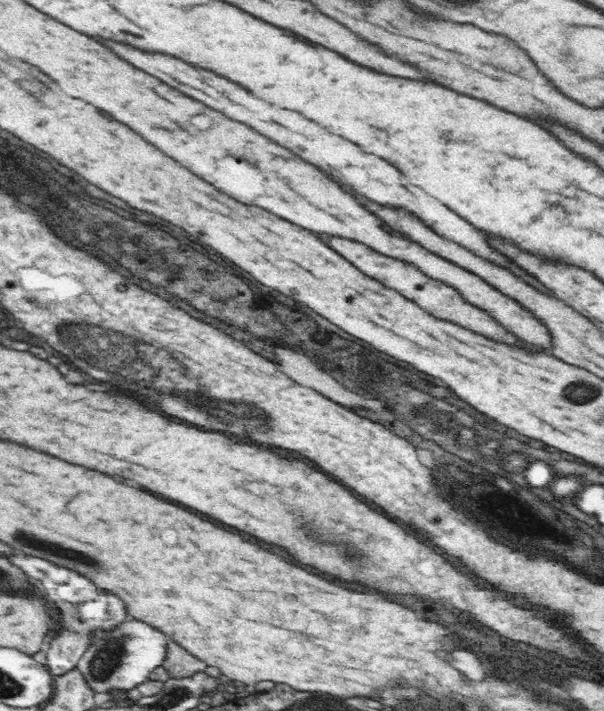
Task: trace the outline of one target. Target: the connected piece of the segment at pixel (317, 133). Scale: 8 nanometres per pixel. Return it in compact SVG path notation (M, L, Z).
M104 42L104 44L106 44L112 52L116 52L120 58L124 58L124 60L128 60L130 64L134 64L136 68L140 68L140 70L144 70L144 72L156 76L156 78L160 78L162 82L170 84L172 88L178 88L178 90L184 92L186 96L190 96L190 98L194 98L194 100L200 100L200 102L204 102L206 106L210 106L210 108L214 108L214 110L226 114L228 118L248 124L248 126L254 128L256 132L260 132L260 134L264 134L266 138L278 142L280 146L290 148L294 154L302 156L306 162L310 162L310 164L313 164L314 166L320 166L325 173L330 174L333 178L337 178L343 186L348 186L349 190L356 190L358 194L365 196L372 200L372 202L378 202L380 206L406 206L406 210L410 210L410 214L418 214L418 218L422 218L422 222L430 222L430 226L434 226L434 230L438 230L438 234L442 234L442 238L450 238L452 242L458 242L460 246L466 246L466 250L476 250L478 254L482 254L482 258L489 259L490 262L505 267L506 270L509 270L512 274L516 274L517 277L524 282L528 282L530 286L534 286L540 289L541 292L552 295L550 292L547 292L546 288L543 288L535 278L527 276L523 270L515 268L514 264L511 264L507 258L503 258L501 254L497 254L494 250L490 250L490 246L486 246L486 242L482 242L482 234L478 234L478 230L476 230L472 224L468 224L464 218L460 218L458 214L454 214L452 210L448 210L448 208L446 208L444 204L440 204L436 198L430 198L430 196L428 196L424 190L420 190L418 186L410 184L410 180L408 180L406 176L402 176L402 172L396 170L396 168L394 168L392 164L388 164L386 160L382 160L382 158L378 158L378 156L374 156L374 154L362 152L356 144L352 144L352 142L348 142L348 140L344 140L344 138L340 138L340 136L328 132L326 128L320 128L318 124L314 124L312 120L304 118L304 116L298 114L298 112L282 110L282 108L276 108L274 104L268 104L268 102L264 102L264 100L260 100L260 98L250 96L250 94L248 94L246 90L242 90L238 84L232 84L232 82L226 80L226 78L220 78L220 76L216 76L214 72L200 70L200 68L196 68L196 66L192 66L192 64L188 64L188 62L182 62L182 60L178 60L178 58L172 58L172 56L140 52L140 50L132 48L132 46L124 46L124 44L118 44L118 42Z

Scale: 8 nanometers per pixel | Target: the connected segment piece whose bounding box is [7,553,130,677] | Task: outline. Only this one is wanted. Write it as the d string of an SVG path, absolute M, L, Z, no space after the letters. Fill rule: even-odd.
M24 553L7 556L7 559L21 568L47 600L59 608L61 624L59 629L46 639L46 666L54 677L60 676L77 666L78 660L93 643L94 630L112 630L117 624L126 621L130 616L123 602L114 594L106 594L106 590L98 588L89 578L79 572L66 568L49 560L31 557Z

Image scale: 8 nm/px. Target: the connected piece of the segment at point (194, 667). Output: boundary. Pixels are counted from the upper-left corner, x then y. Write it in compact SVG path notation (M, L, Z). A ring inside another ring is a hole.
M171 641L167 644L167 656L161 666L168 671L169 677L191 677L194 673L206 670L207 664L188 653L184 647Z

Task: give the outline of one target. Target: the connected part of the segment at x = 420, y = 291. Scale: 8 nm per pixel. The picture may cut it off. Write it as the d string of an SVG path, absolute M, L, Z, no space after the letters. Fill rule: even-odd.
M326 238L326 244L330 248L334 248L338 254L342 254L346 260L350 260L358 270L362 270L364 274L380 280L382 284L386 284L388 289L394 288L396 292L400 292L402 296L406 296L408 300L416 302L420 308L424 308L426 312L434 314L436 318L444 318L444 320L450 320L450 322L456 322L456 325L462 326L462 328L474 332L477 336L484 336L487 340L492 338L495 344L506 344L506 346L513 346L513 348L519 348L519 350L525 350L530 355L538 355L542 352L542 348L534 346L533 343L525 342L524 339L520 339L512 331L508 331L504 326L498 324L496 318L490 315L488 311L470 303L464 295L460 293L453 285L442 281L442 279L430 278L420 268L408 264L408 262L400 262L400 259L394 258L392 255L378 254L374 250L370 250L368 246L364 244L358 244L354 240L344 240L344 238Z

